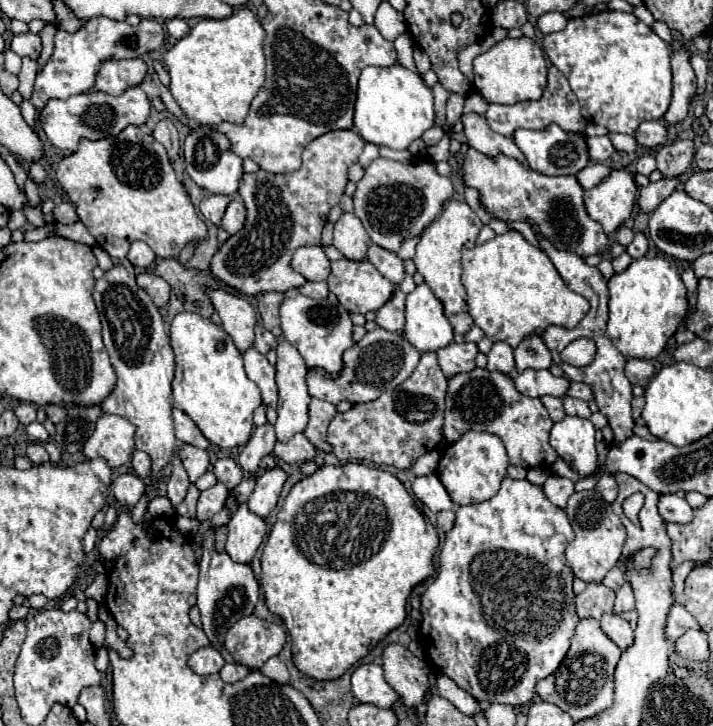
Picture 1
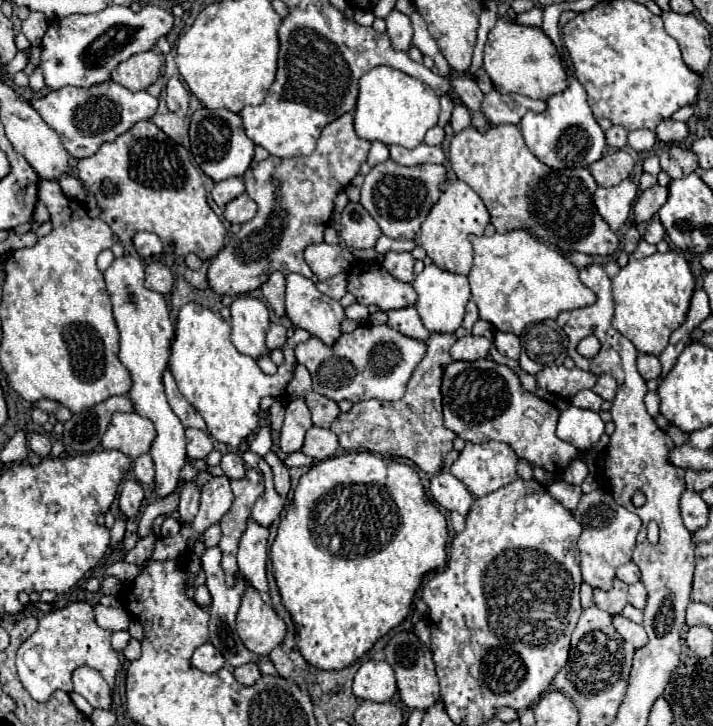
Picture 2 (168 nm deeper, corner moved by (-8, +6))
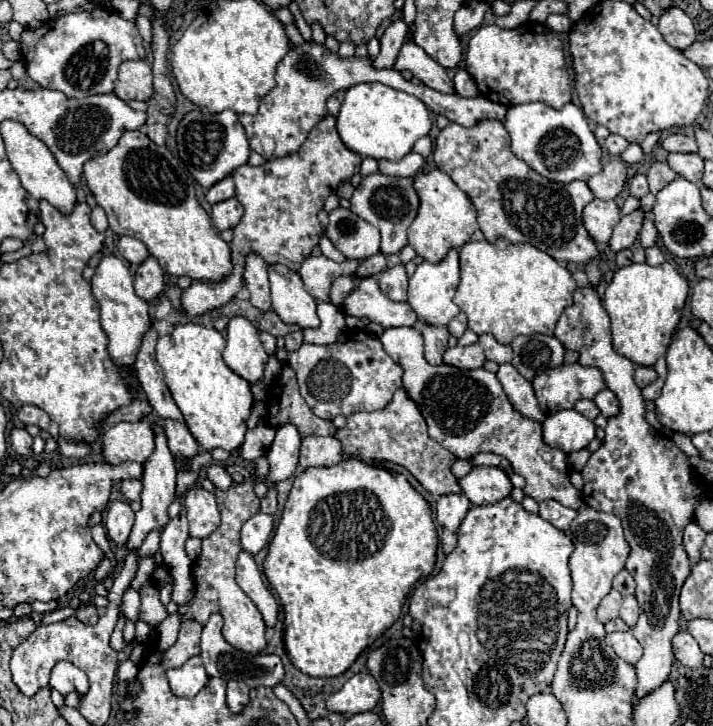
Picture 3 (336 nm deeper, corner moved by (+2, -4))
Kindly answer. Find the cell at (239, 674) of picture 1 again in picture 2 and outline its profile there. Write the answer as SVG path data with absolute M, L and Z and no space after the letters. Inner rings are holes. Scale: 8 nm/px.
M248 664L248 666L236 668L236 670L234 670L234 676L236 676L236 680L238 680L242 686L252 686L262 674L260 674L260 670L258 670L256 664Z

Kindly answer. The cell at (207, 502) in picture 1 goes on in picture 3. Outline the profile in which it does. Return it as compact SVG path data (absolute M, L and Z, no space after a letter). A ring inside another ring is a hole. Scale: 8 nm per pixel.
M192 486L186 492L184 508L188 514L192 538L206 538L218 528L220 512L216 506L216 498L212 492L204 490L202 486Z

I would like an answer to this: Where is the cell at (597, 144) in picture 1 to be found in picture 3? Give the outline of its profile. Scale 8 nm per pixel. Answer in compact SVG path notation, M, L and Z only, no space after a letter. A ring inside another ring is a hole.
M610 134L610 136L602 142L602 146L606 148L608 154L612 154L612 156L620 156L620 154L626 150L628 140L624 140L624 138L618 136L618 134Z

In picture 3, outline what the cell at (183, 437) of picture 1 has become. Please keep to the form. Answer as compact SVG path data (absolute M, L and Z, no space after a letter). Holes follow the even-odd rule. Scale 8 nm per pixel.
M154 326L148 330L148 334L142 340L140 352L136 356L136 376L138 382L142 386L142 392L146 394L146 398L150 400L150 406L154 412L158 412L158 416L162 420L184 420L182 412L178 410L176 402L172 400L172 394L168 390L168 386L164 384L164 376L162 376L162 368L154 358L154 348L156 348L156 330Z

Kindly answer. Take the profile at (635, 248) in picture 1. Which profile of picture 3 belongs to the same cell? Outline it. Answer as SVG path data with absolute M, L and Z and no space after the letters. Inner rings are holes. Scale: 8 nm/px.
M644 218L644 226L640 230L640 244L642 244L642 248L654 246L656 244L656 236L658 236L658 232L656 232L654 222L650 218Z

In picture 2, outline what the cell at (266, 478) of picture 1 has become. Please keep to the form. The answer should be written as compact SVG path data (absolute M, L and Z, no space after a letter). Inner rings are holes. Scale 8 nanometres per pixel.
M260 458L258 468L264 474L264 482L266 482L266 492L256 500L254 508L252 508L252 520L264 528L268 528L282 512L284 508L284 500L276 494L274 490L274 480L272 480L272 468L266 464L266 460Z

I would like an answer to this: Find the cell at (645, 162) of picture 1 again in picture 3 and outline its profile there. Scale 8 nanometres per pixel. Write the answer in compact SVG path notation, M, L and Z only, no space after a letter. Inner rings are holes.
M636 174L630 180L630 194L636 196L636 198L642 198L644 194L648 194L648 182L646 182L644 174Z

